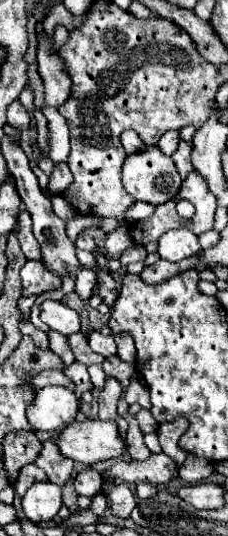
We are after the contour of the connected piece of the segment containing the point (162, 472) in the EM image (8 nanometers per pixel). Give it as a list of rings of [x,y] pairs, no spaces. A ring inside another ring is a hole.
[[[159,453],[159,455],[151,455],[145,461],[131,461],[131,463],[119,461],[111,469],[103,471],[103,481],[119,477],[127,483],[147,481],[147,483],[159,485],[159,483],[169,483],[177,475],[179,475],[177,463],[169,455]]]

